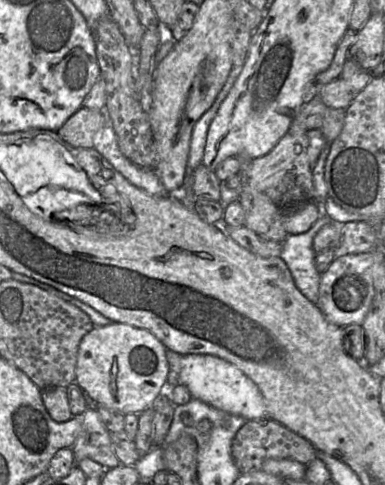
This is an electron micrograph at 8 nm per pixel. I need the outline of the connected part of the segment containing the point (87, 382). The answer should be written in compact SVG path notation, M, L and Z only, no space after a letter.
M128 324L94 326L81 340L75 382L96 403L126 415L150 408L167 388L167 349L149 331Z

